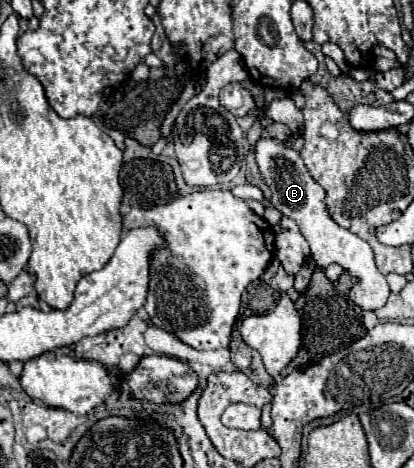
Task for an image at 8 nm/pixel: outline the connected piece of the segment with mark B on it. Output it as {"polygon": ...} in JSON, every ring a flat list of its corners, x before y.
{"polygon":[[260,139,256,143,256,163,260,167,264,181,268,183,268,187,272,191,270,199,272,199,274,207,282,215,294,219,300,227,300,233,310,243,312,259,316,261,316,267,326,269,332,263,340,265,350,277,354,277,358,281,350,289,350,299,364,311,382,309,388,301,390,287,386,283,386,277,376,269,374,253,372,253,370,245,364,239,360,239,358,235,350,233,348,229,338,227,328,217,326,205,324,205,324,189,310,177,302,157,294,149,288,149,282,143,278,143,276,139]]}

